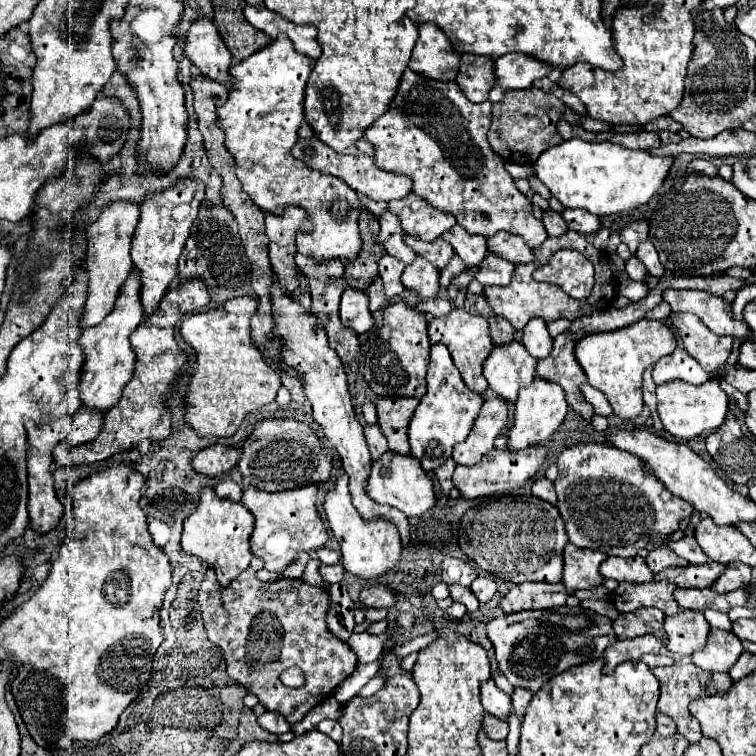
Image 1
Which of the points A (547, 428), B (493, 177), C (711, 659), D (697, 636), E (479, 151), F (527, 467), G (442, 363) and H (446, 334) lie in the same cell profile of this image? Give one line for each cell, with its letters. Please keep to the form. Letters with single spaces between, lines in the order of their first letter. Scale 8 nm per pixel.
A
B E
C
D
F
G
H

